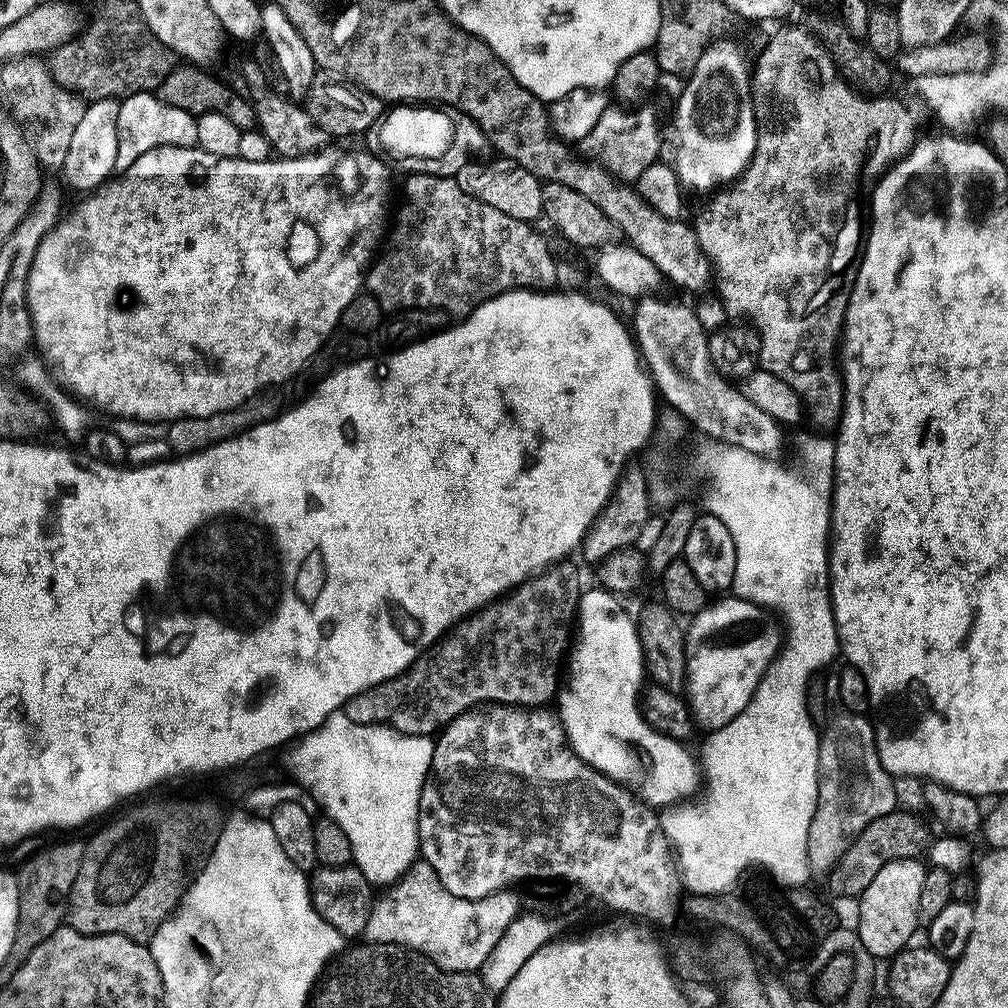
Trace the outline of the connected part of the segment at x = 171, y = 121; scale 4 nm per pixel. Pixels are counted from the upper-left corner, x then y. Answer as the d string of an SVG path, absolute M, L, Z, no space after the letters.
M134 92L119 101L117 169L129 168L142 154L155 148L194 148L198 142L196 117L178 106L162 102L159 95L150 92Z

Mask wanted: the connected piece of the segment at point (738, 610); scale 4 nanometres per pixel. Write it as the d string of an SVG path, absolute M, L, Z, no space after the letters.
M720 598L716 605L705 606L701 612L691 617L684 634L684 654L687 660L686 697L692 712L696 715L695 723L707 730L726 726L752 701L756 687L764 677L768 665L776 658L782 647L782 628L775 619L768 620L769 613L758 604L748 600Z

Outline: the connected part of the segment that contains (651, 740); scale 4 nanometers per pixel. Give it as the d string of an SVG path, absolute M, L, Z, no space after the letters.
M596 586L589 592L584 590L579 594L580 624L578 620L578 631L574 636L576 649L572 652L572 658L570 652L566 662L569 670L572 670L569 674L567 671L566 687L560 698L568 743L579 753L599 755L604 753L608 741L616 741L617 746L604 760L610 770L623 773L624 776L626 774L642 784L656 784L655 796L666 806L672 806L676 798L695 782L696 776L698 780L698 760L684 749L687 747L681 741L671 740L668 735L654 734L652 729L642 733L639 758L634 758L632 751L620 745L629 741L628 728L634 725L634 676L640 676L640 668L634 665L644 661L644 651L640 645L637 621L633 617L631 620L616 600L619 599L613 593Z

